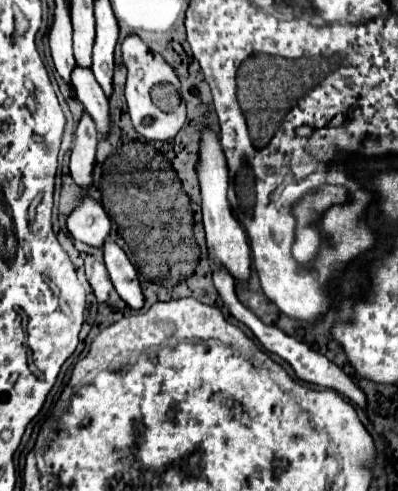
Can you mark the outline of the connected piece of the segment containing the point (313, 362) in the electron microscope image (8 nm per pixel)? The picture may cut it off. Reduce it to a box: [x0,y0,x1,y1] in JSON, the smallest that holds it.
[213,265,365,407]

